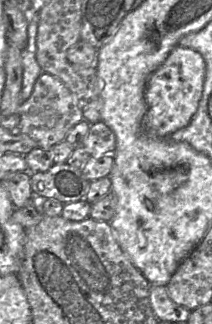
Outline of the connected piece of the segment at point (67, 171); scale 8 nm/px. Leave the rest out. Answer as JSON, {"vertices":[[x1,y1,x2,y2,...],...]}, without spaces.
{"vertices":[[67,163,54,164,46,172,31,173,31,189,36,198,56,199,64,205,84,200,89,184,81,168]]}

